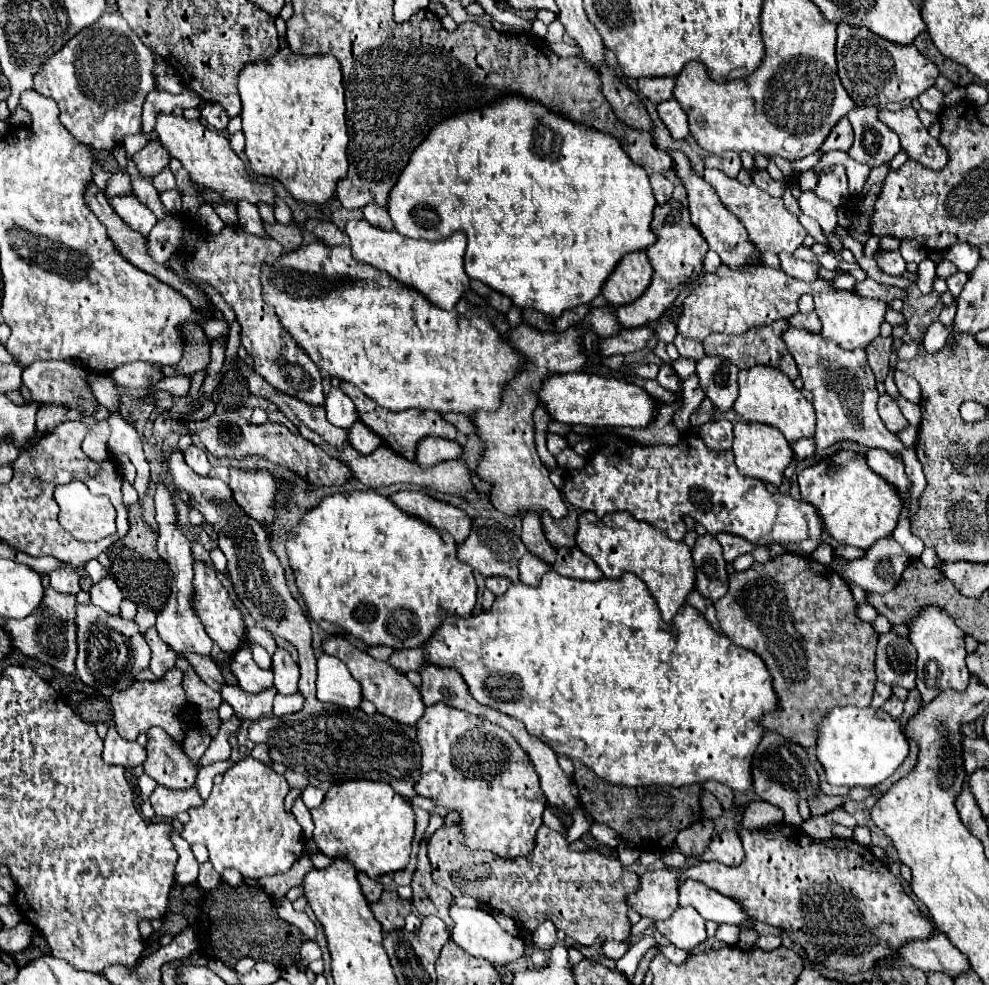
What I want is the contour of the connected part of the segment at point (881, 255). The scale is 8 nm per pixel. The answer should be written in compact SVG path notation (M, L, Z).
M876 250L874 258L876 258L878 268L880 268L884 274L902 276L902 272L906 270L906 262L904 262L904 258L900 256L900 252L894 252L894 250L890 250L890 252Z

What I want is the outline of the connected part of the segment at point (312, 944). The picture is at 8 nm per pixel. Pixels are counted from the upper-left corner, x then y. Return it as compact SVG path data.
M308 940L304 946L302 946L302 964L308 966L312 960L318 960L322 956L320 952L320 946L316 940Z

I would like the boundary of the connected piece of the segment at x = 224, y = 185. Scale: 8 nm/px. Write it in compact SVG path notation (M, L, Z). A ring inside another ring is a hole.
M160 112L156 116L154 130L158 134L158 142L170 152L172 158L182 162L182 166L188 170L188 174L194 182L220 192L222 196L226 196L226 200L232 200L232 202L238 202L244 198L252 204L256 204L256 202L272 204L274 202L272 186L252 180L250 174L246 172L244 162L232 152L228 140L222 134L218 134L216 130L210 130L204 124L200 124L200 120L186 120L184 116Z

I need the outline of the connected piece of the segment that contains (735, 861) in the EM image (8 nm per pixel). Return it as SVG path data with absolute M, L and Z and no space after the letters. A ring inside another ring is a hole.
M724 830L716 834L708 844L708 848L700 856L696 856L696 860L702 862L718 860L726 866L738 866L742 862L742 844L736 830Z

